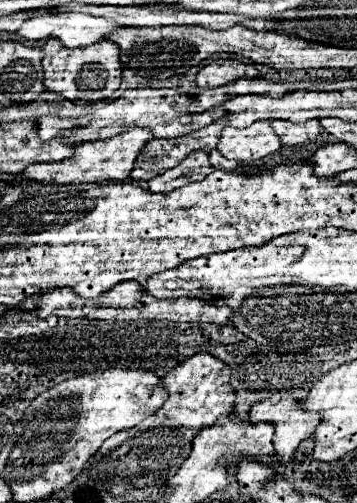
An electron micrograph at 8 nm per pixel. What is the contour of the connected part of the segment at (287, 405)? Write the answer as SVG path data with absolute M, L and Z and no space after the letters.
M273 395L269 399L257 401L249 411L249 419L253 423L257 421L273 423L275 455L279 457L281 465L289 465L299 443L313 435L315 427L321 421L321 415L303 411L299 401L295 401L293 397Z

